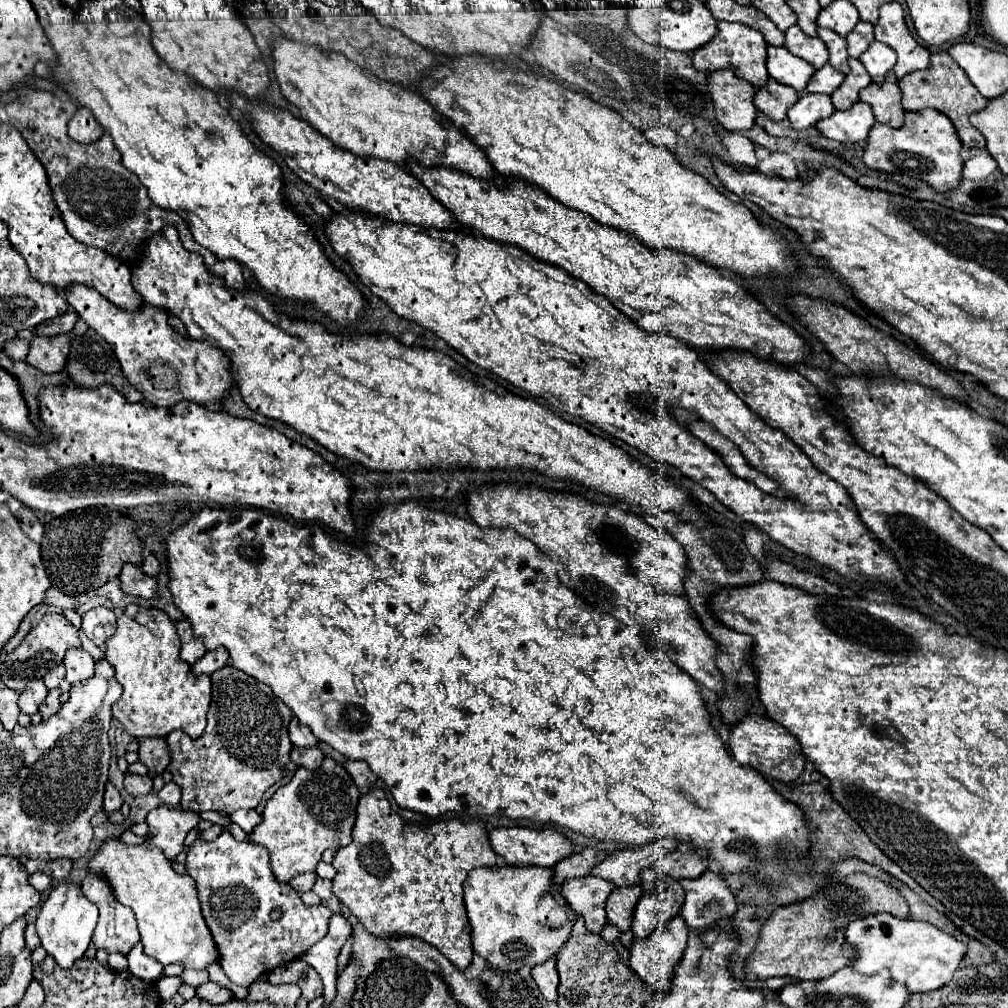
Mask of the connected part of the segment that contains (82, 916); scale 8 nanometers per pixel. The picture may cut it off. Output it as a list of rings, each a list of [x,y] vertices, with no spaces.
[[[62,883],[58,887],[54,887],[48,895],[48,899],[44,901],[40,915],[36,919],[36,929],[42,941],[42,947],[48,951],[48,955],[52,955],[56,959],[56,963],[64,969],[64,967],[72,967],[74,961],[78,961],[92,939],[92,931],[96,927],[98,921],[98,909],[94,903],[90,903],[80,885],[78,883]]]

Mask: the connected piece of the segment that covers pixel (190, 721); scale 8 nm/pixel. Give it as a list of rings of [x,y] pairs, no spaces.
[[[128,605],[124,609],[124,615],[118,617],[116,633],[106,641],[106,659],[114,665],[116,679],[124,689],[122,697],[112,705],[112,713],[124,725],[128,735],[132,735],[134,739],[166,737],[172,731],[182,729],[190,737],[198,739],[204,733],[206,713],[212,699],[212,683],[208,675],[192,675],[190,665],[180,659],[180,641],[176,627],[164,611]]]

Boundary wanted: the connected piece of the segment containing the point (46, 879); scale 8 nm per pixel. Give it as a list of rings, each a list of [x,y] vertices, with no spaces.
[[[32,873],[28,877],[28,883],[32,883],[32,887],[36,891],[46,891],[50,887],[50,881],[52,881],[52,877],[50,875],[44,875],[44,873]]]

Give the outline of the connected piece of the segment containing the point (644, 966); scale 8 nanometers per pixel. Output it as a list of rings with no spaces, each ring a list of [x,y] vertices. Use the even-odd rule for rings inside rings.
[[[678,915],[676,919],[672,919],[672,923],[668,923],[668,927],[660,927],[660,931],[654,931],[652,935],[648,935],[644,939],[640,939],[640,937],[632,939],[632,945],[628,949],[628,953],[630,953],[630,961],[628,961],[630,969],[644,983],[648,983],[654,991],[664,995],[668,991],[668,987],[670,987],[670,981],[672,981],[672,975],[674,975],[674,967],[682,959],[686,943],[688,943],[688,925]]]

